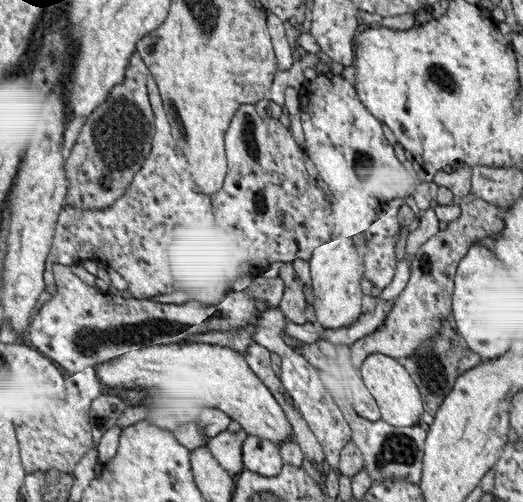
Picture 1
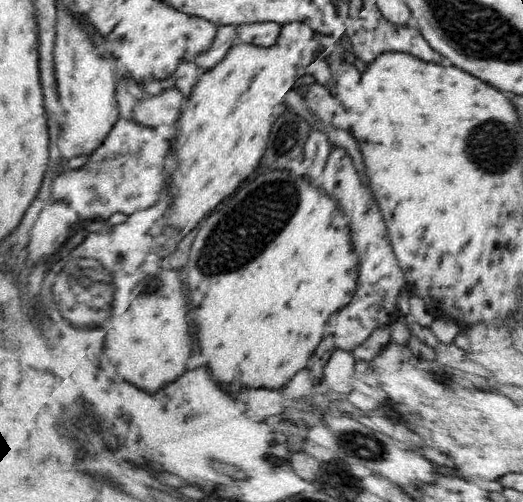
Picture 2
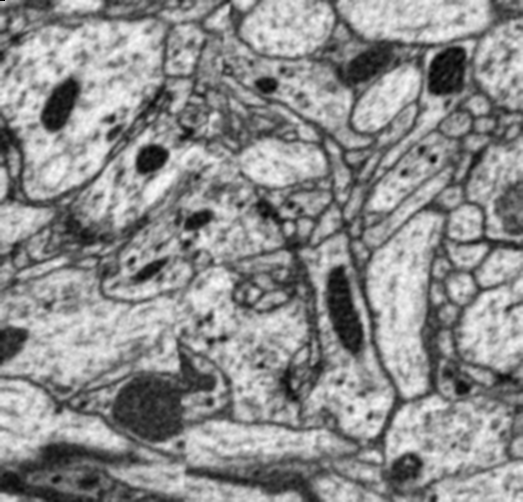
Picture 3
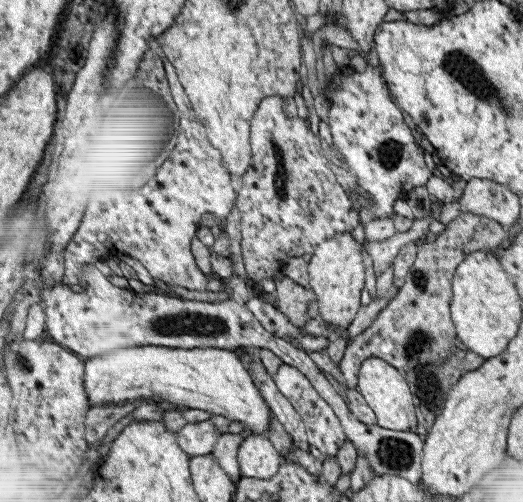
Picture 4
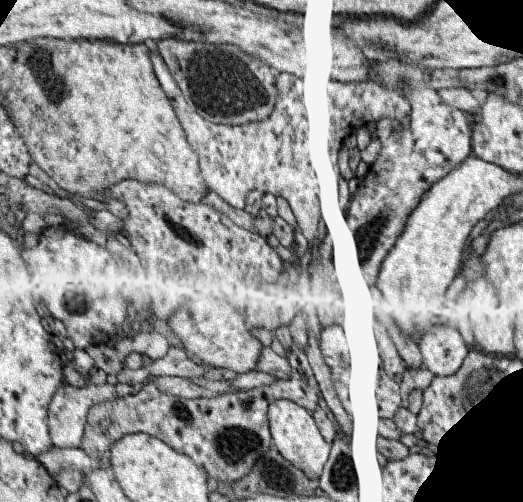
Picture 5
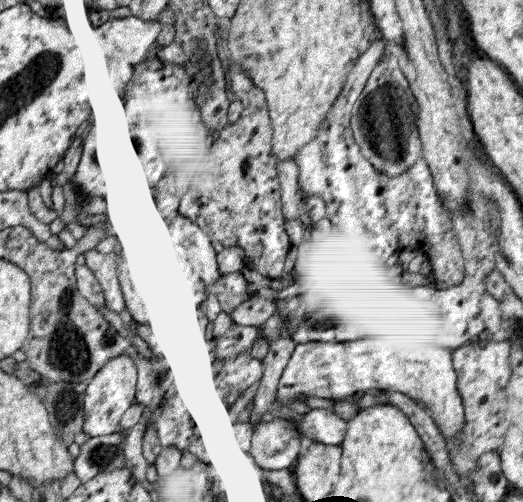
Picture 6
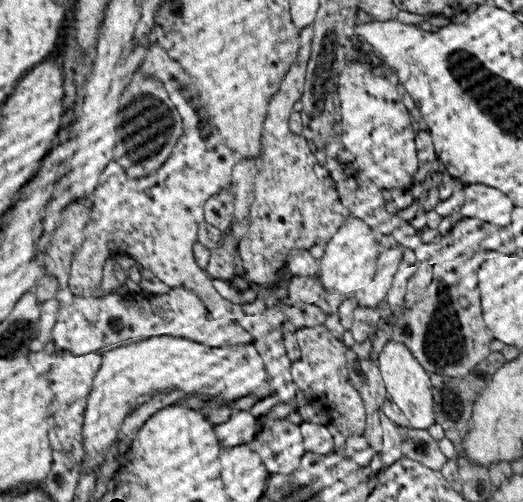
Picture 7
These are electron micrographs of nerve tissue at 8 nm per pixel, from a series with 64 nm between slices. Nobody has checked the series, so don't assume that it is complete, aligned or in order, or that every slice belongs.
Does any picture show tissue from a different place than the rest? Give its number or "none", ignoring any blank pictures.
2

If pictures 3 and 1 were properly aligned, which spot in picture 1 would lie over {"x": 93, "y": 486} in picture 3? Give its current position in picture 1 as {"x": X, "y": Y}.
{"x": 52, "y": 62}

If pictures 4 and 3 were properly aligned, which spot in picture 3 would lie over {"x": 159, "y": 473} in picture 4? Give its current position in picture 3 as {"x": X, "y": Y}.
{"x": 499, "y": 310}

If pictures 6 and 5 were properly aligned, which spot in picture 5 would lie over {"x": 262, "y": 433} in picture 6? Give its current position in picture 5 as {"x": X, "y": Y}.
{"x": 421, "y": 357}

